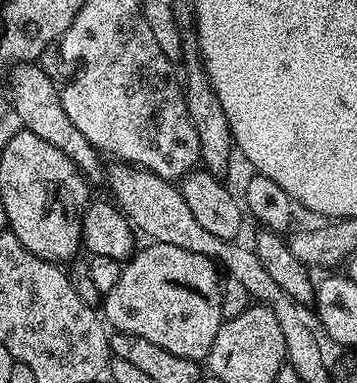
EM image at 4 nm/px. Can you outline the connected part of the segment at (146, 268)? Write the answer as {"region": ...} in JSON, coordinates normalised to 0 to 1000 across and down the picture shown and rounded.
{"region":[[[420,632],[406,642],[417,645],[401,648],[398,655],[392,648],[342,695],[339,721],[322,755],[291,762],[291,841],[319,867],[350,864],[359,875],[401,880],[445,901],[445,911],[468,911],[468,922],[490,922],[490,932],[583,940],[591,890],[602,890],[602,869],[613,869],[625,841],[619,820],[625,718],[616,718],[622,710],[611,689],[574,666],[532,661],[527,650],[501,650],[501,640]]]}

